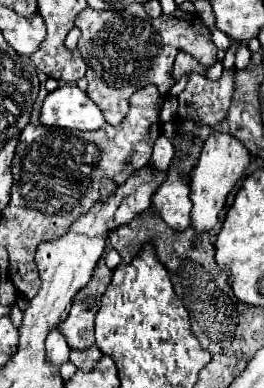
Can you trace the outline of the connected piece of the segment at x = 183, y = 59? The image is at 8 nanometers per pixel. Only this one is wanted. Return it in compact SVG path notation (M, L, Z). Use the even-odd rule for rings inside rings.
M179 52L177 58L175 58L175 72L173 72L173 76L175 76L175 80L179 80L181 74L185 74L185 72L203 74L205 70L207 70L207 68L201 66L193 56L189 56L189 54L185 54L185 52Z

